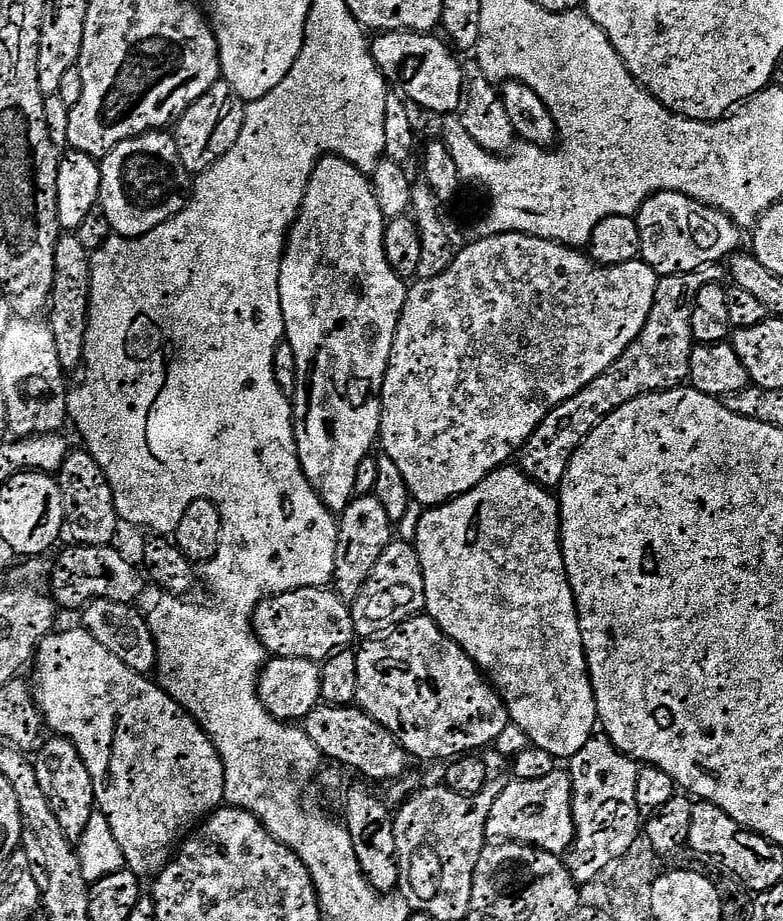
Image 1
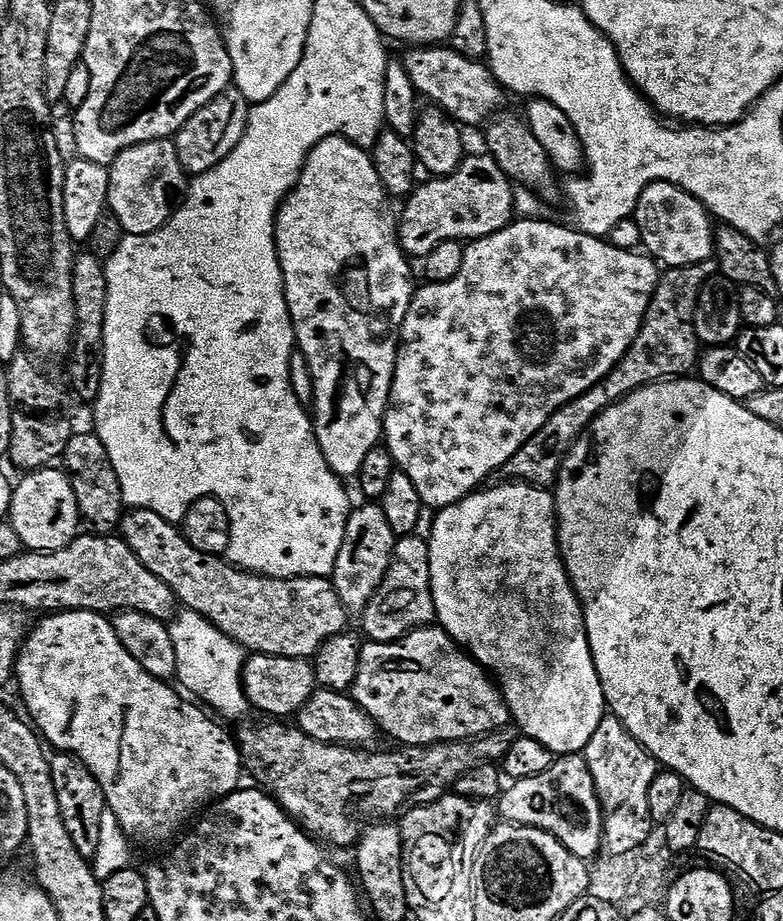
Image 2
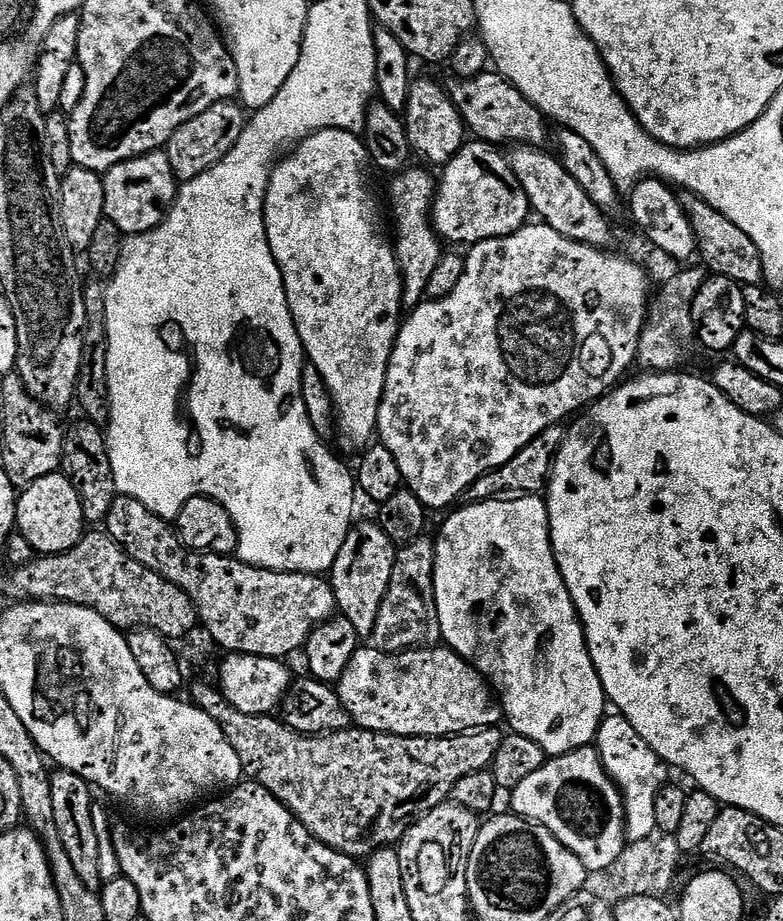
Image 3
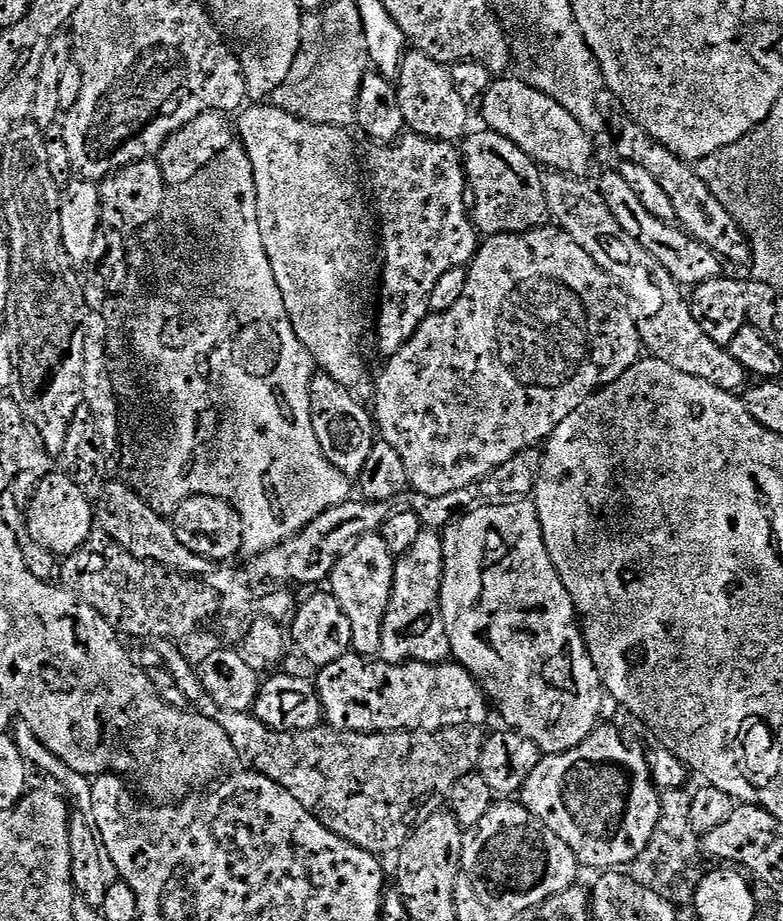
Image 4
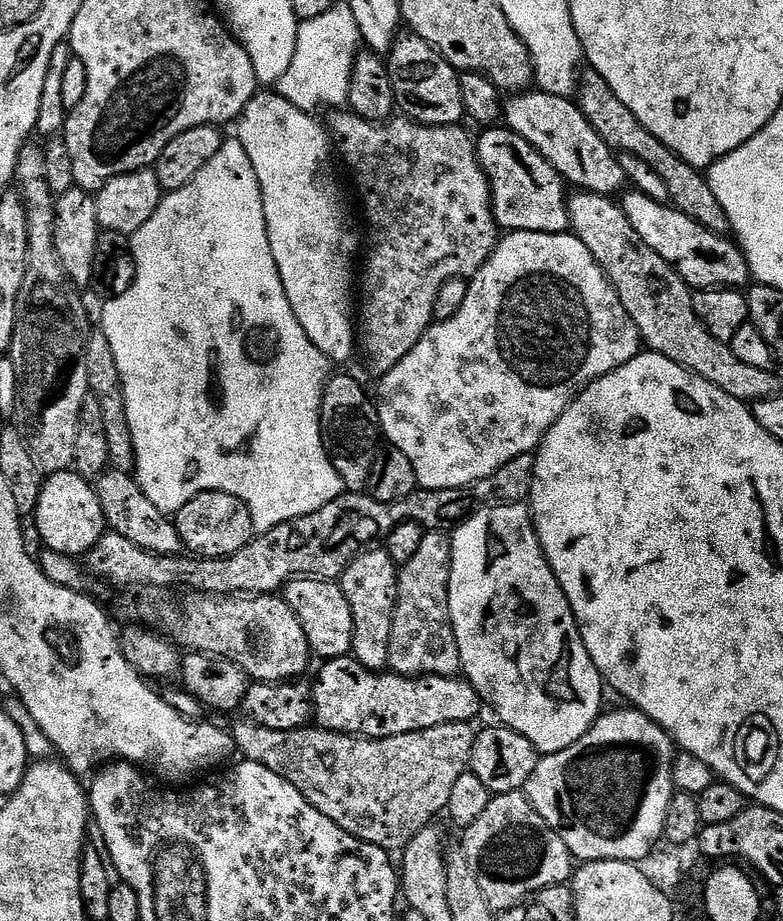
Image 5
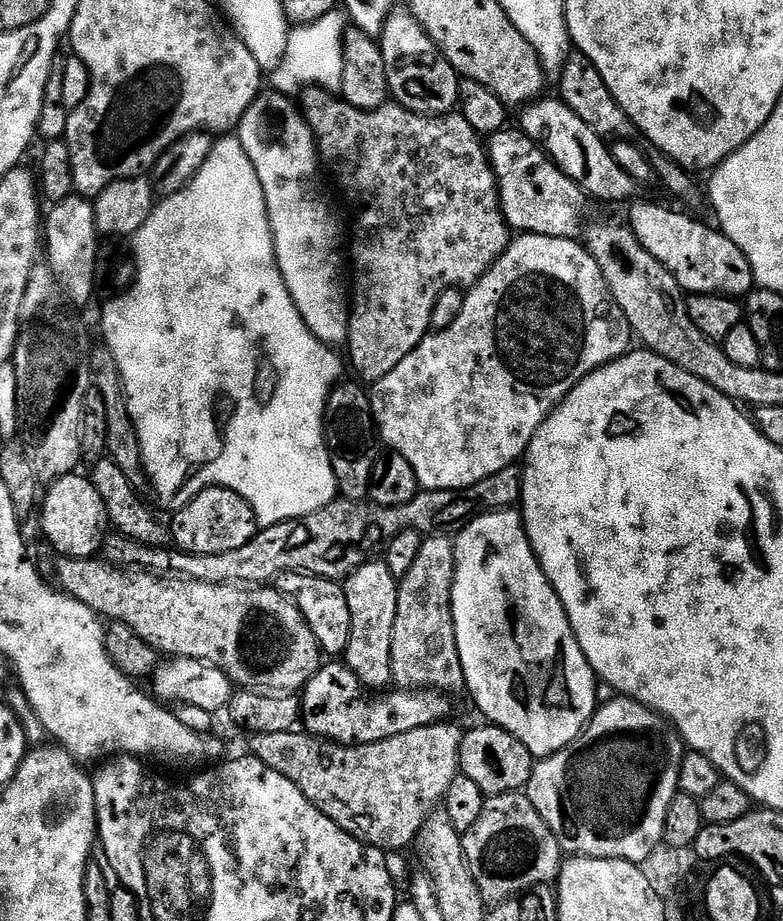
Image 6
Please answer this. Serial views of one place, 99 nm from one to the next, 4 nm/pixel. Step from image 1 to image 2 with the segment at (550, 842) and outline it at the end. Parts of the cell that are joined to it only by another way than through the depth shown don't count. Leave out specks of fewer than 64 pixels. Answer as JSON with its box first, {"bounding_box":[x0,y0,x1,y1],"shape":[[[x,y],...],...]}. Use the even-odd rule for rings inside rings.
{"bounding_box":[498,754,604,862],"shape":[[[573,754],[553,759],[546,774],[509,783],[499,797],[498,812],[507,823],[525,824],[550,833],[579,860],[592,862],[601,855],[604,812],[600,808],[600,799],[583,755]]]}

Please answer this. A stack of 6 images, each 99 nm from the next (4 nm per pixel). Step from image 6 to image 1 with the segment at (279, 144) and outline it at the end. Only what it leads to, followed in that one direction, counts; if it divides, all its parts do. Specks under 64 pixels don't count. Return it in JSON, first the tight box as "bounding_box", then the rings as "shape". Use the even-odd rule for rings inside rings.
{"bounding_box":[280,156,409,514],"shape":[[[324,156],[316,164],[316,170],[308,183],[304,205],[300,208],[300,216],[288,234],[288,242],[284,250],[284,262],[280,271],[280,293],[282,294],[282,310],[284,311],[284,330],[287,347],[292,347],[296,360],[300,364],[308,364],[308,417],[302,420],[302,439],[300,445],[300,463],[304,467],[313,487],[324,499],[324,504],[331,512],[342,514],[357,495],[356,479],[360,476],[360,467],[372,447],[377,447],[380,434],[380,423],[384,413],[384,383],[388,377],[390,358],[394,350],[394,338],[400,325],[400,316],[408,301],[409,285],[405,277],[397,274],[388,260],[386,232],[388,224],[378,204],[375,183],[369,173],[363,172],[358,166],[343,160],[341,156]]]}

